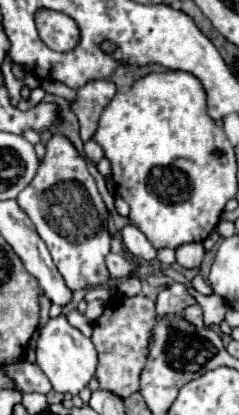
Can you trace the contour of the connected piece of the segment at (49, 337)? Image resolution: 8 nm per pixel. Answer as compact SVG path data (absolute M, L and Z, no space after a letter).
M63 314L49 320L47 326L41 330L35 352L37 352L37 364L49 378L53 390L57 390L61 394L69 392L71 396L77 396L89 384L89 380L95 376L97 350L93 346L91 338L87 338L85 334L81 334L81 330L71 326Z

